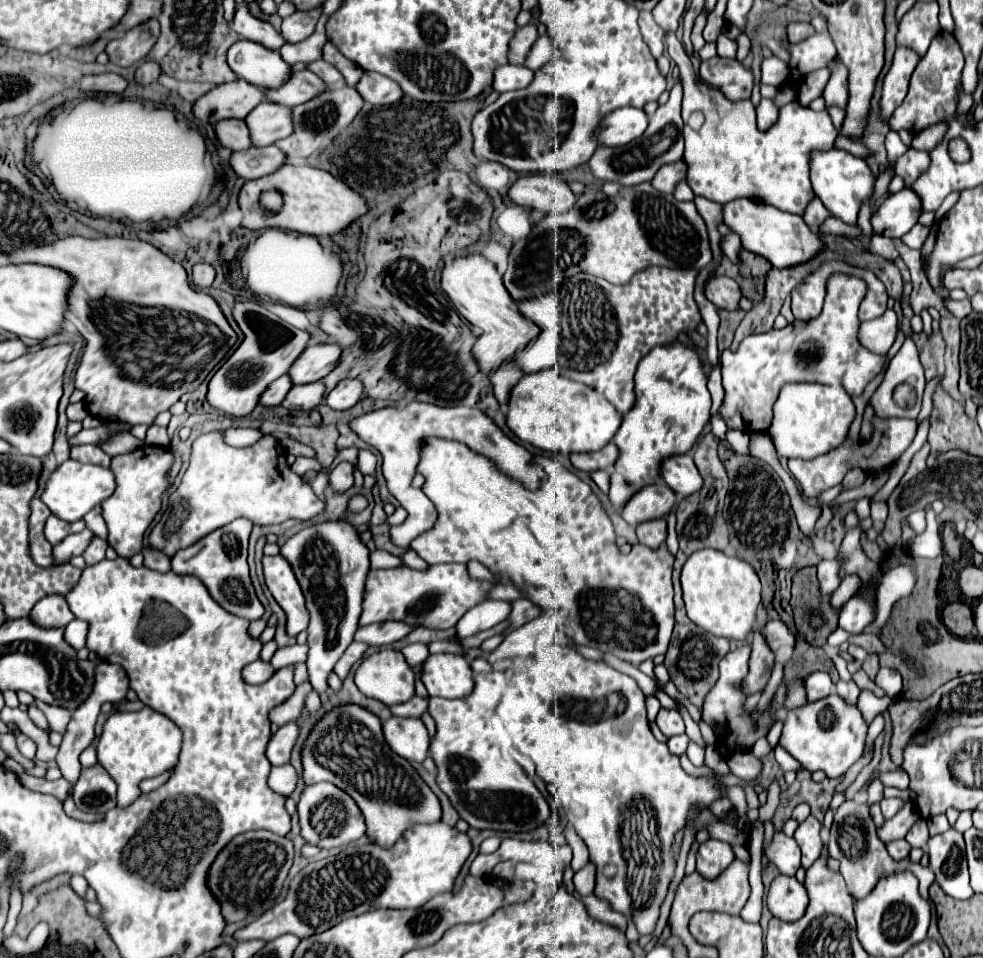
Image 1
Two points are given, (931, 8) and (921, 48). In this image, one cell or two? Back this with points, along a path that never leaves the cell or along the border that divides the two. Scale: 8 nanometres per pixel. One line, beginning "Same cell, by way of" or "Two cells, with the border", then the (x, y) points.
Same cell, by way of (915, 32)

